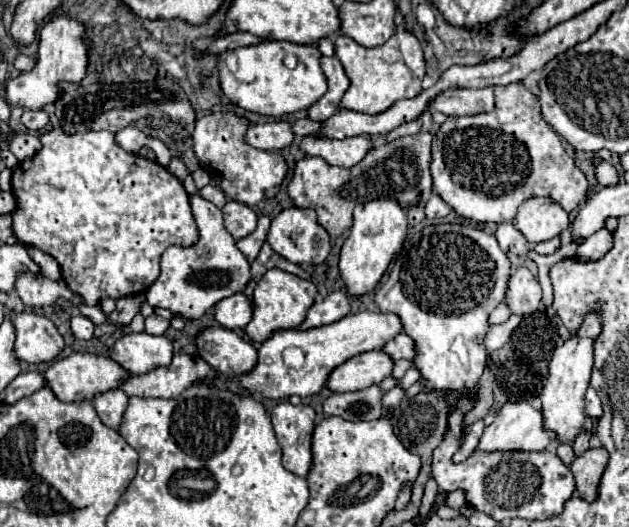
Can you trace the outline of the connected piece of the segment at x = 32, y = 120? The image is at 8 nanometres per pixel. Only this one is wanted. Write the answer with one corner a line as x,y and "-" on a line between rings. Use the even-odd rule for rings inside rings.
25,110
21,116
21,122
29,132
39,132
49,124
49,118
45,110

